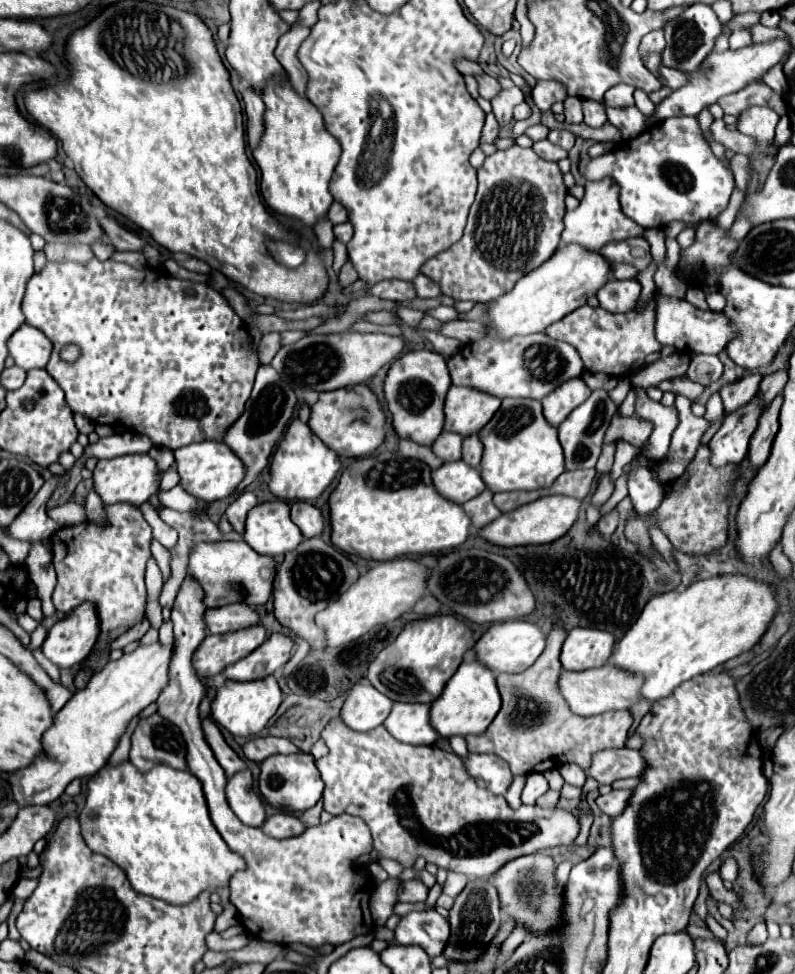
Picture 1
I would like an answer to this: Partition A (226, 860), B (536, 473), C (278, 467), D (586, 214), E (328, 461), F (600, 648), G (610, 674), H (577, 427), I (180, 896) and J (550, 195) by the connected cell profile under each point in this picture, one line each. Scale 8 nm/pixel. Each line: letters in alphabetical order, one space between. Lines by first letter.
A I
B
C E
D
F
G
H
J

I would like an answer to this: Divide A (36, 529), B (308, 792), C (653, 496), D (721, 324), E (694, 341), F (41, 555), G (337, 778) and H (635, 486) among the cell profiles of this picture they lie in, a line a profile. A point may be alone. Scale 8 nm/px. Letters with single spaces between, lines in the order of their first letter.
A
B
C H
D E
F
G

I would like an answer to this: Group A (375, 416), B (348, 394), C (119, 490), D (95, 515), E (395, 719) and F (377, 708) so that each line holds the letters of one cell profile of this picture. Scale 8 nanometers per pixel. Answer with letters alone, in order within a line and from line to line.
A B
C
D
E
F

